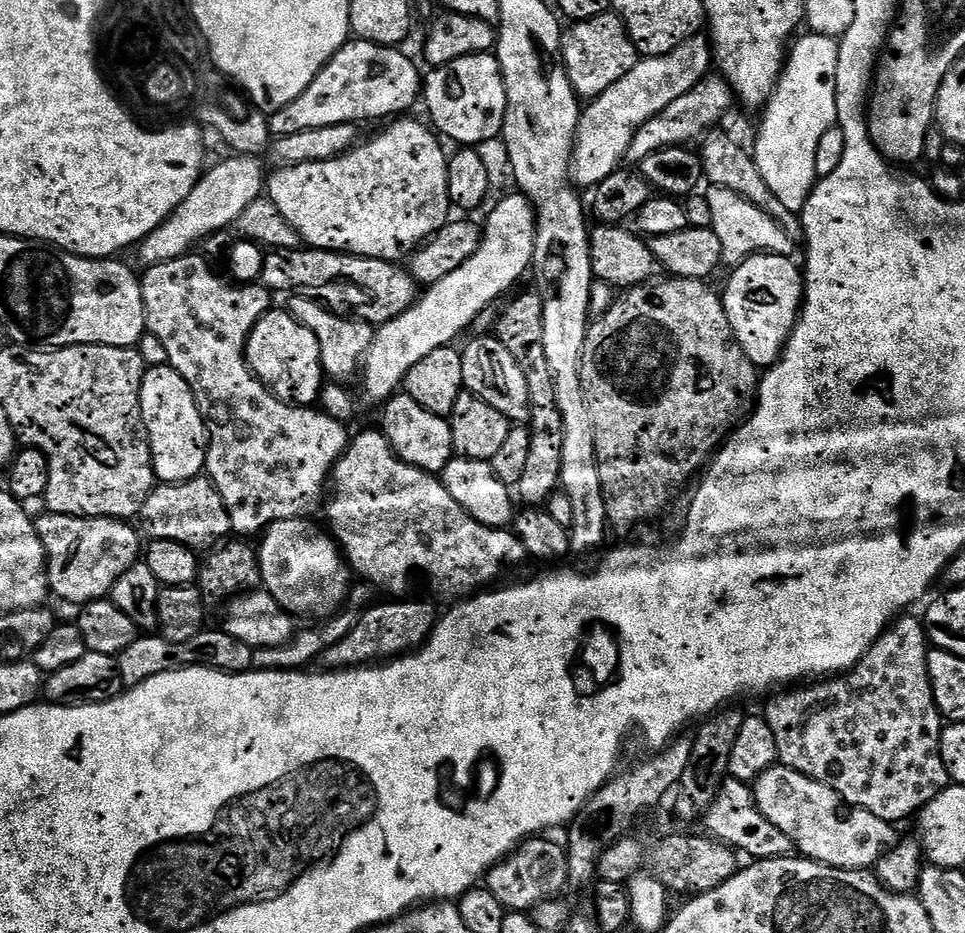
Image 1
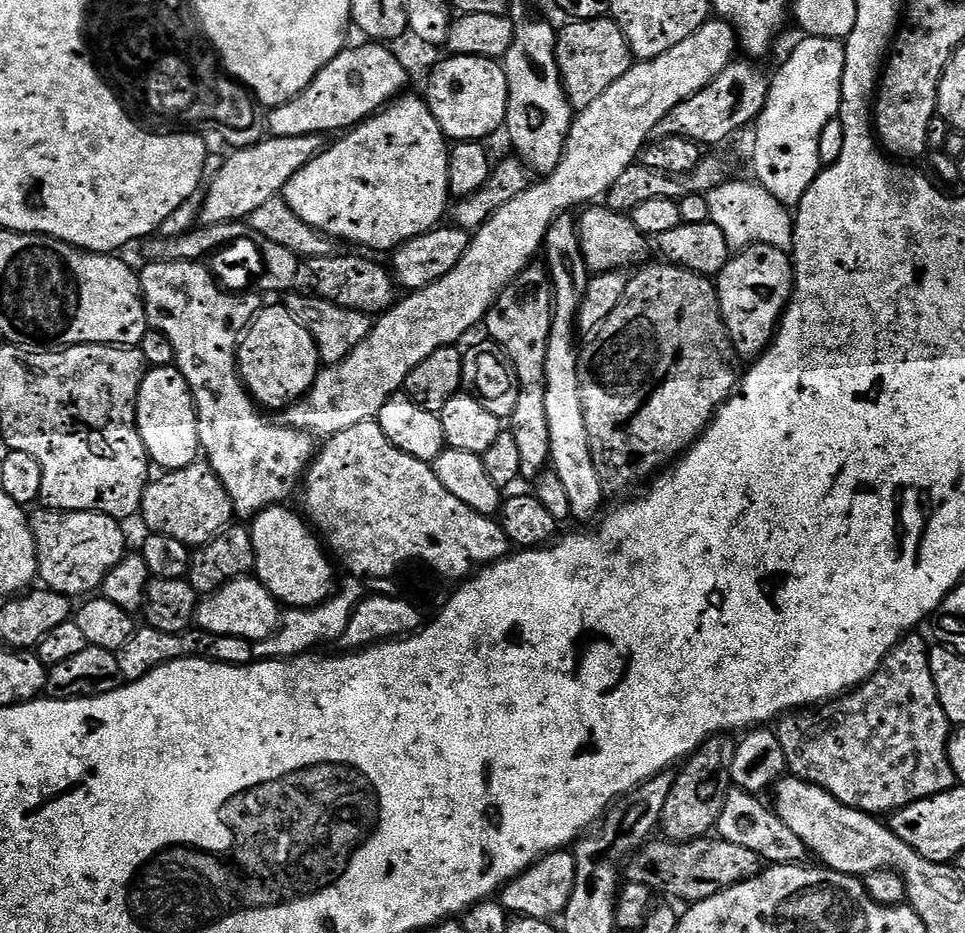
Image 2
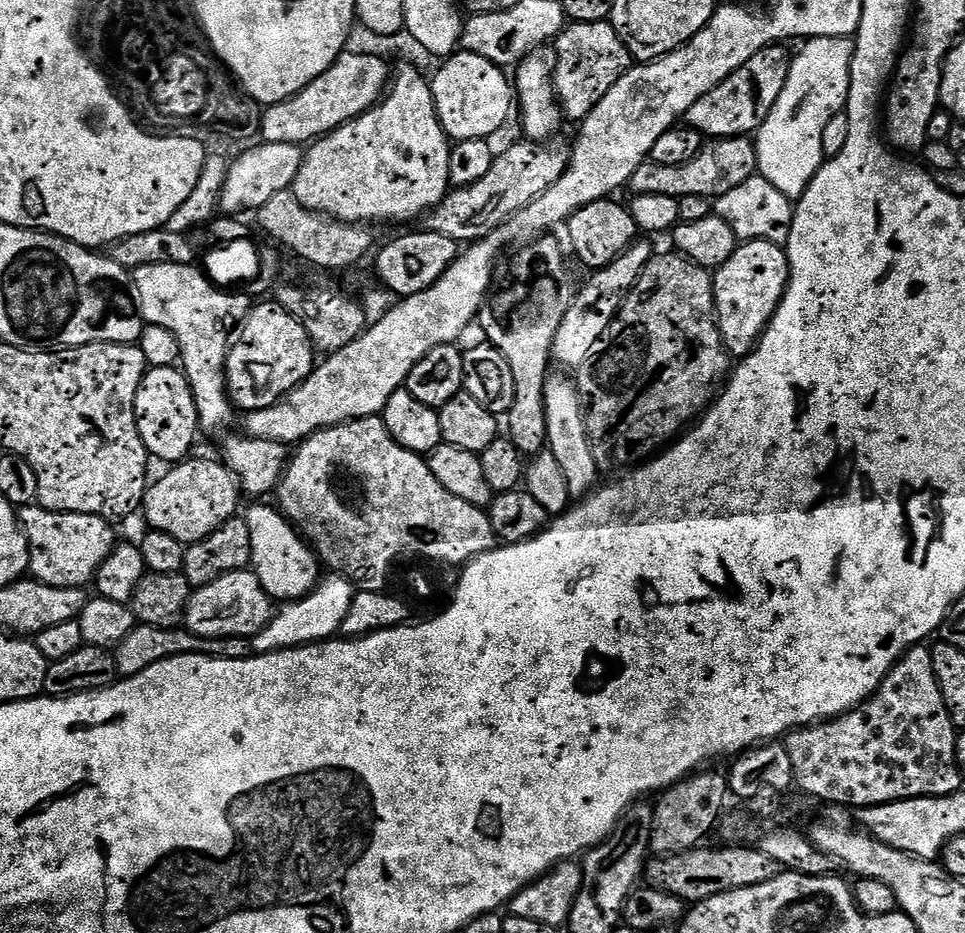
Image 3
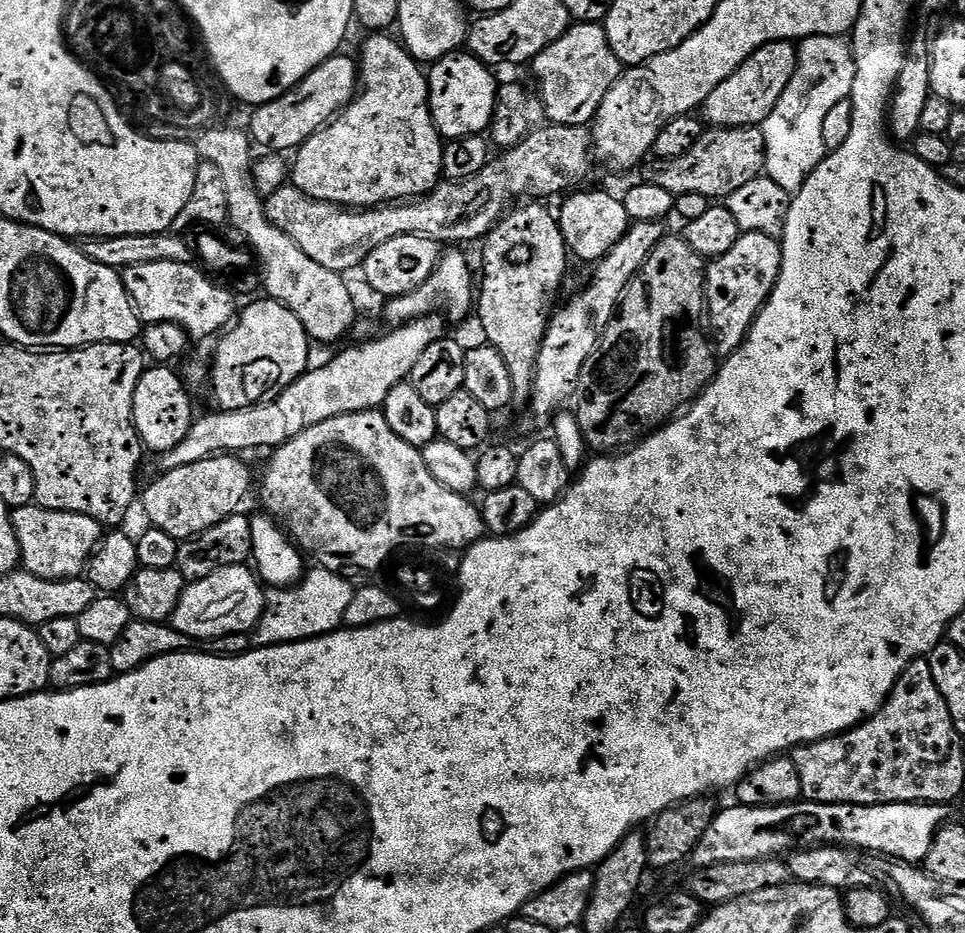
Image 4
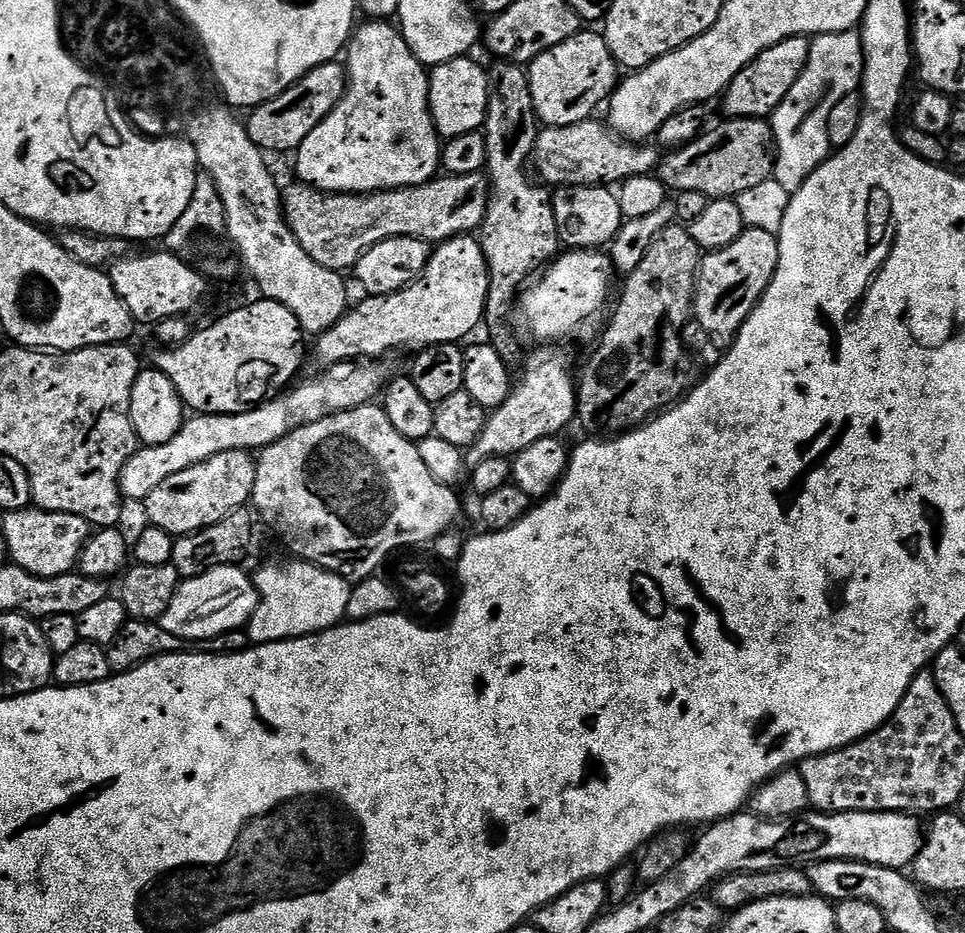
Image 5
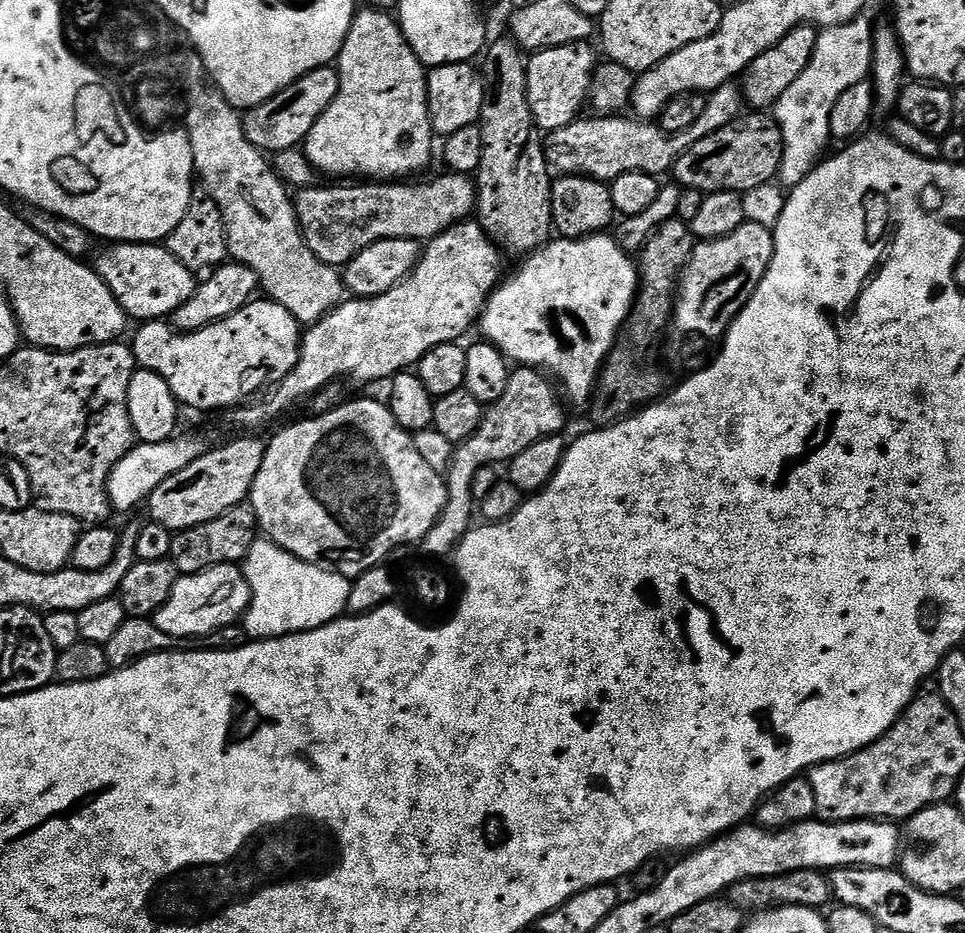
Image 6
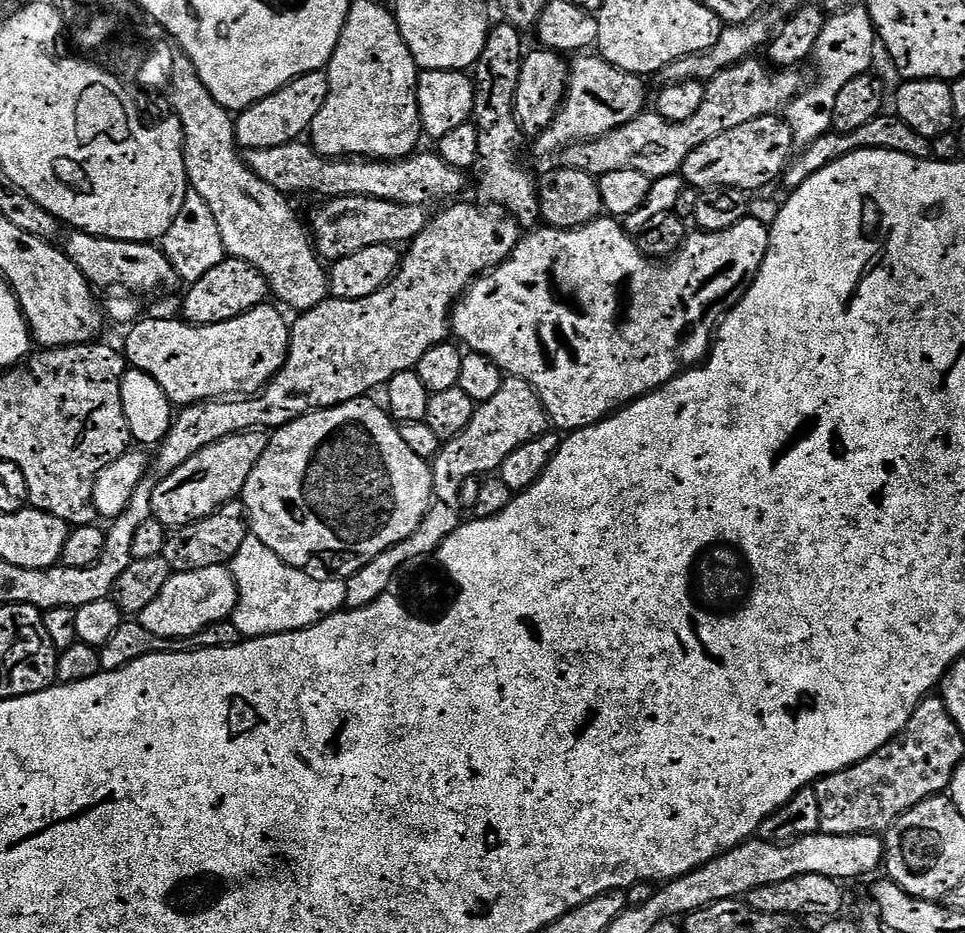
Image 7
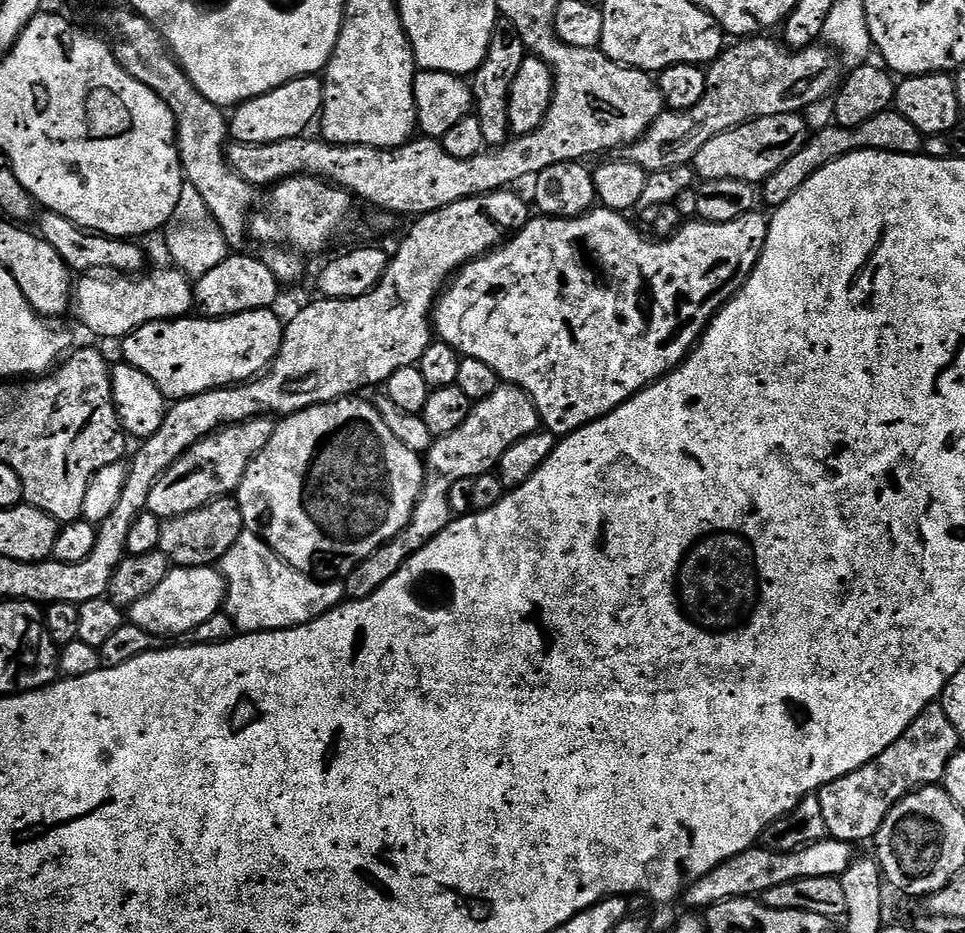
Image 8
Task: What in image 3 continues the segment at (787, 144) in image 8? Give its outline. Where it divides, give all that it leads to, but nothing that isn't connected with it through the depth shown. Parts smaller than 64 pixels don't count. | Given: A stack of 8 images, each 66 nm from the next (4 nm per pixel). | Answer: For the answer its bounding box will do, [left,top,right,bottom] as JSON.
[627,136,757,200]

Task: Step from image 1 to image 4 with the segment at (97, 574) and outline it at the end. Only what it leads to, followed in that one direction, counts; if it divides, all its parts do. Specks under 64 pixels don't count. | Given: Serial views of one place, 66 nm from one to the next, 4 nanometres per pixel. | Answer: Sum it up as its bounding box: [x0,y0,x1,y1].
[11,502,102,580]

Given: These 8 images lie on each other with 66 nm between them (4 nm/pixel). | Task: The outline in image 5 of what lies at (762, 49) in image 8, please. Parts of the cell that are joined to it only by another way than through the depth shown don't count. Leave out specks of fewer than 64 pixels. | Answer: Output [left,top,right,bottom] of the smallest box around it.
[534,118,662,188]

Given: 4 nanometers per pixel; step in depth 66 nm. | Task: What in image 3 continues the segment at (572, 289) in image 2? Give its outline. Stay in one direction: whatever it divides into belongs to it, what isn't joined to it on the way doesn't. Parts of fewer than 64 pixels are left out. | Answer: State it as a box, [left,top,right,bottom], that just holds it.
[544,375,602,502]

